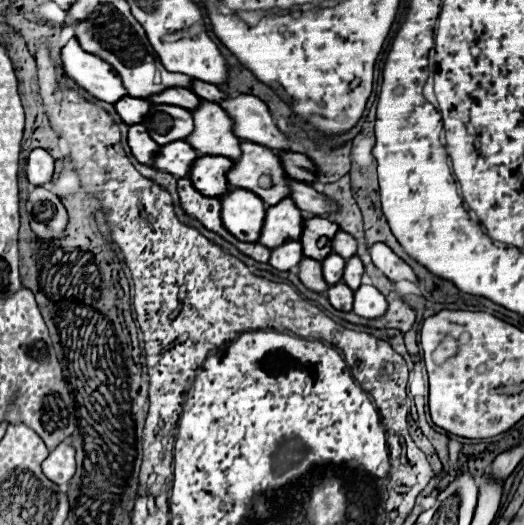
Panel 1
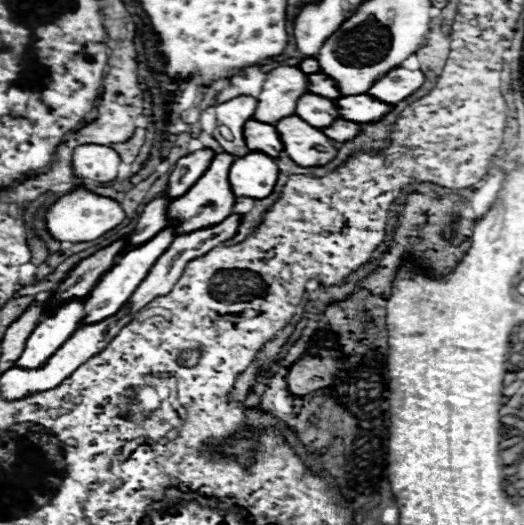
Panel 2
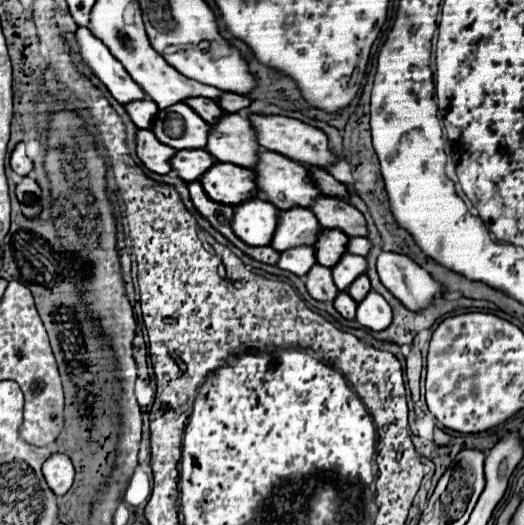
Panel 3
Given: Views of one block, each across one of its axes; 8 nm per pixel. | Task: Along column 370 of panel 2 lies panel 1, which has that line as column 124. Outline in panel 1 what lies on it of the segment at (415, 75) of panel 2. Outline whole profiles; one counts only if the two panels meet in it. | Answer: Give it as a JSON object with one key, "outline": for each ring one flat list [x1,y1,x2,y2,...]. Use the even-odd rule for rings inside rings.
{"outline":[[70,38,62,48,62,62,66,74,76,80,76,84,104,102,116,104,116,100,128,94,114,68,108,66,106,60,100,60,100,56,84,52,76,38]]}

